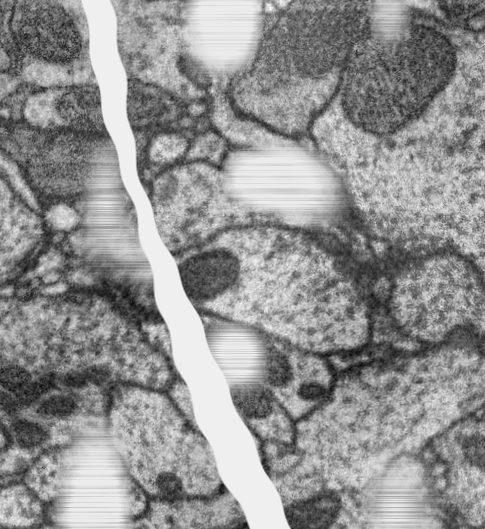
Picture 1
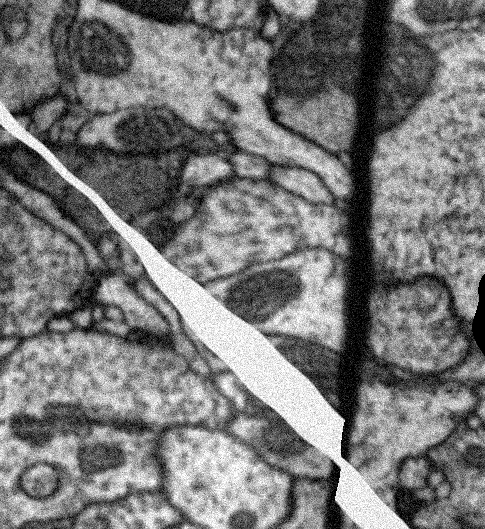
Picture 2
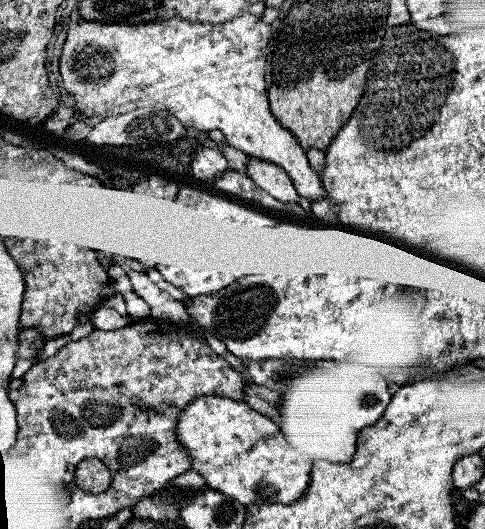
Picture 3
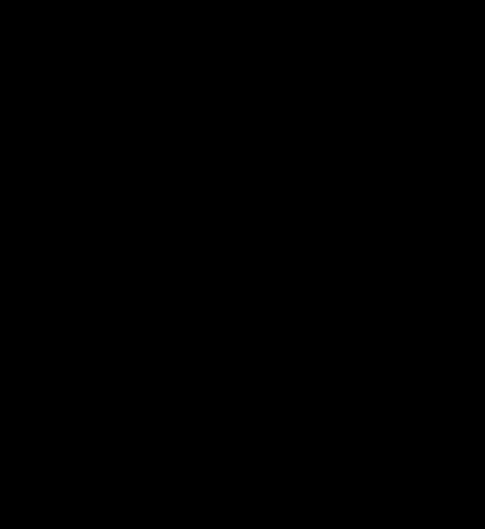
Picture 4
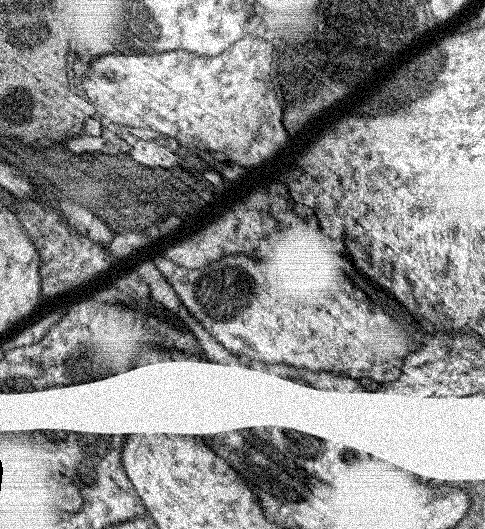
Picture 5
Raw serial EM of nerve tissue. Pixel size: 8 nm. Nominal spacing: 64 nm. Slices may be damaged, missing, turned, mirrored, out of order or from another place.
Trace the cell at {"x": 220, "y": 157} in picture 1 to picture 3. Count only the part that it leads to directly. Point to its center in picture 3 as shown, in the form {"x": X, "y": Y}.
{"x": 239, "y": 162}

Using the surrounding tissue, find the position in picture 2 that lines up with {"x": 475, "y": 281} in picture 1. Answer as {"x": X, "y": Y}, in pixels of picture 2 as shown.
{"x": 453, "y": 303}

